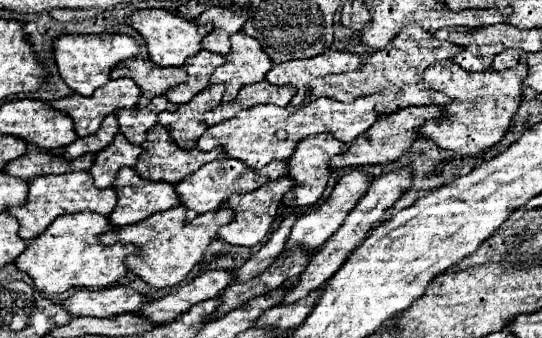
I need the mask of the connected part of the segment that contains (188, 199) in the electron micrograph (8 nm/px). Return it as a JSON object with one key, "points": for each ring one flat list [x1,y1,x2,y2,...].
{"points":[[222,158,222,160,214,160,204,164,200,170,196,170,194,174,190,174,188,178,180,180,174,190,180,196,180,204,186,208,186,220,192,220,194,216,200,216,204,212,212,212,218,210,220,202,226,200,232,194,246,194,252,192,256,188,260,188,262,184,266,184,268,180,276,180,284,176,284,162,282,160,274,160,272,164,266,164,260,170,250,170,246,164,242,164,240,160,234,158]]}

